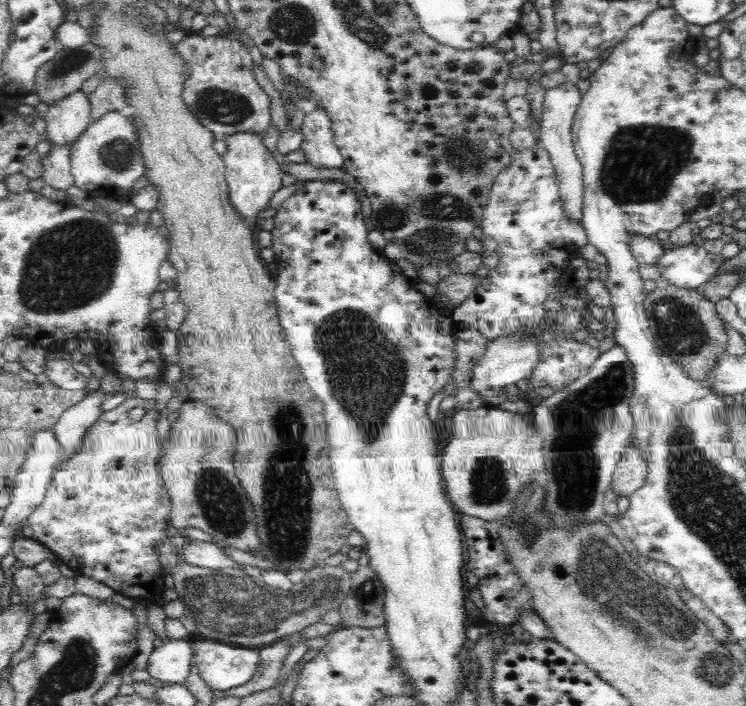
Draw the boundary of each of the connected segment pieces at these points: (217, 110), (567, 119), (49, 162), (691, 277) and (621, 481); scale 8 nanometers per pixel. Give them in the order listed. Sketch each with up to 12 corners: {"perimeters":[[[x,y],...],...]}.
{"perimeters":[[[188,32],[182,101],[213,135],[268,130],[248,44]],[[571,82],[546,90],[538,145],[558,178],[563,216],[583,224],[584,175]],[[53,146],[42,179],[56,190],[74,186],[69,148]],[[700,246],[666,248],[662,278],[696,289],[714,278],[722,255]],[[629,446],[614,471],[618,496],[633,494],[649,476],[641,453]]]}

